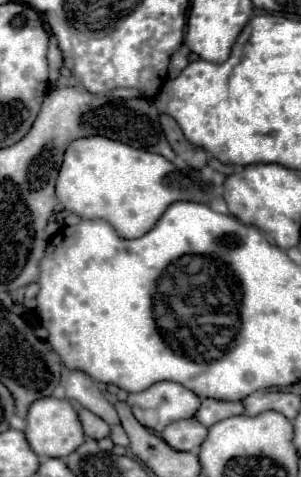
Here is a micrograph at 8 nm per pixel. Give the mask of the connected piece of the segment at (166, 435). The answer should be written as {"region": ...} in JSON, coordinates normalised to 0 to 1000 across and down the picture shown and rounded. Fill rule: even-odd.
{"region":[[[618,878],[598,887],[571,887],[571,895],[551,895],[538,904],[538,920],[591,945],[651,945],[691,912],[691,895],[658,887],[651,878]]]}

